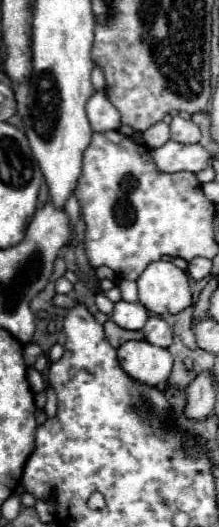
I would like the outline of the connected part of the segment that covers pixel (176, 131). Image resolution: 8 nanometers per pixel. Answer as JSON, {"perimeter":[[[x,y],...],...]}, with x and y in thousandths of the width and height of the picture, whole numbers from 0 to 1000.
{"perimeter":[[[808,218],[781,230],[781,264],[808,271],[909,271],[918,249],[872,226],[826,226]]]}

